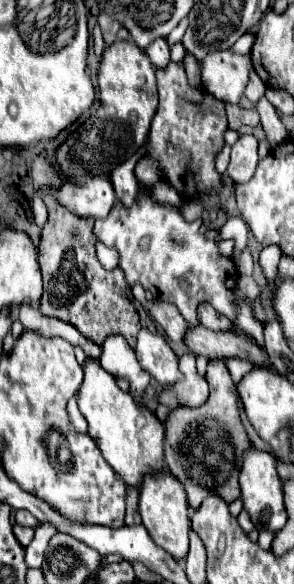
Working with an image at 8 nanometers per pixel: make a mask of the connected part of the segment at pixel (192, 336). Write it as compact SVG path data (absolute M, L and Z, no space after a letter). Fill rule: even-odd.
M198 324L196 328L188 330L186 344L198 356L206 356L206 358L232 356L232 358L250 360L256 366L272 368L264 346L256 344L256 340L252 340L250 336L236 334L234 330L214 332L214 330L208 330L206 326Z

